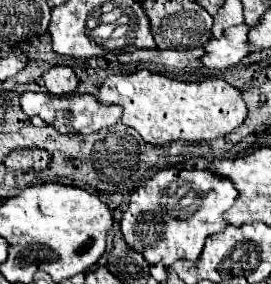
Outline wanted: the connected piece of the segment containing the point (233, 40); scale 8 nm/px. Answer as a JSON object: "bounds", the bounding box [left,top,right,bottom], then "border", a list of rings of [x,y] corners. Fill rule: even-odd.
{"bounds":[201,25,253,69],"border":[[[237,25],[237,27],[229,27],[221,39],[211,39],[205,47],[205,57],[201,59],[203,67],[209,69],[227,69],[237,65],[243,57],[247,57],[249,51],[249,43],[247,43],[247,33],[253,27],[249,25]]]}

